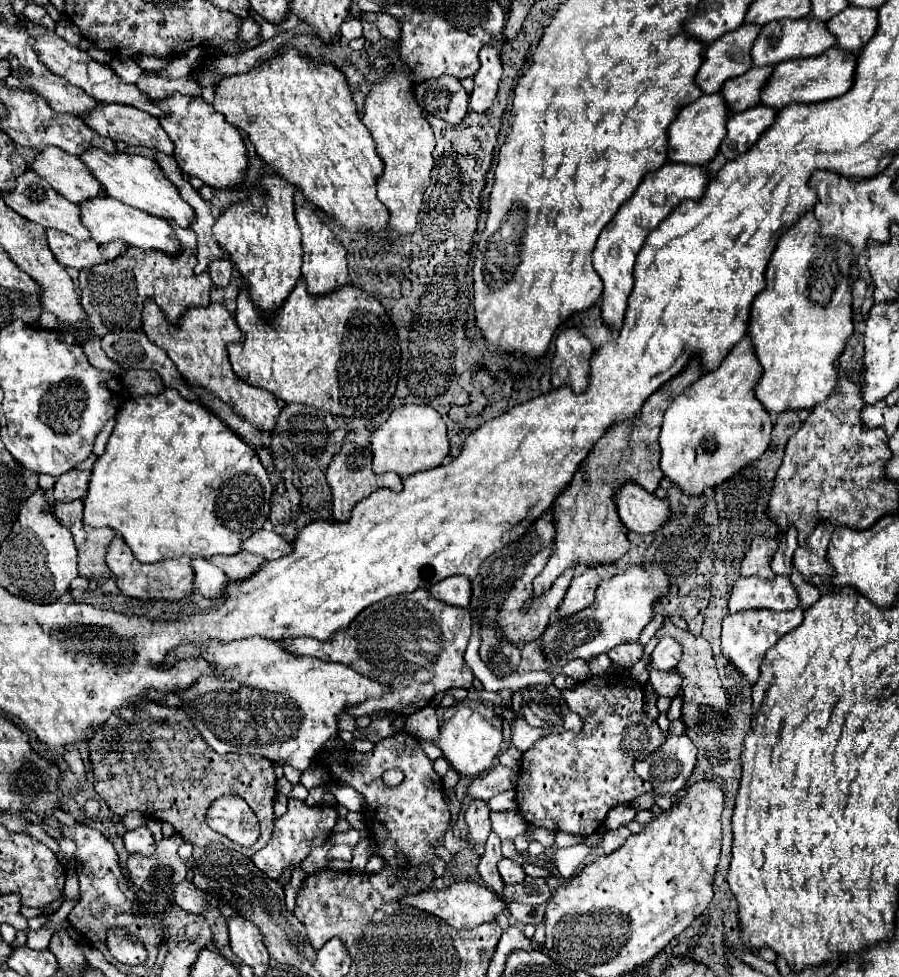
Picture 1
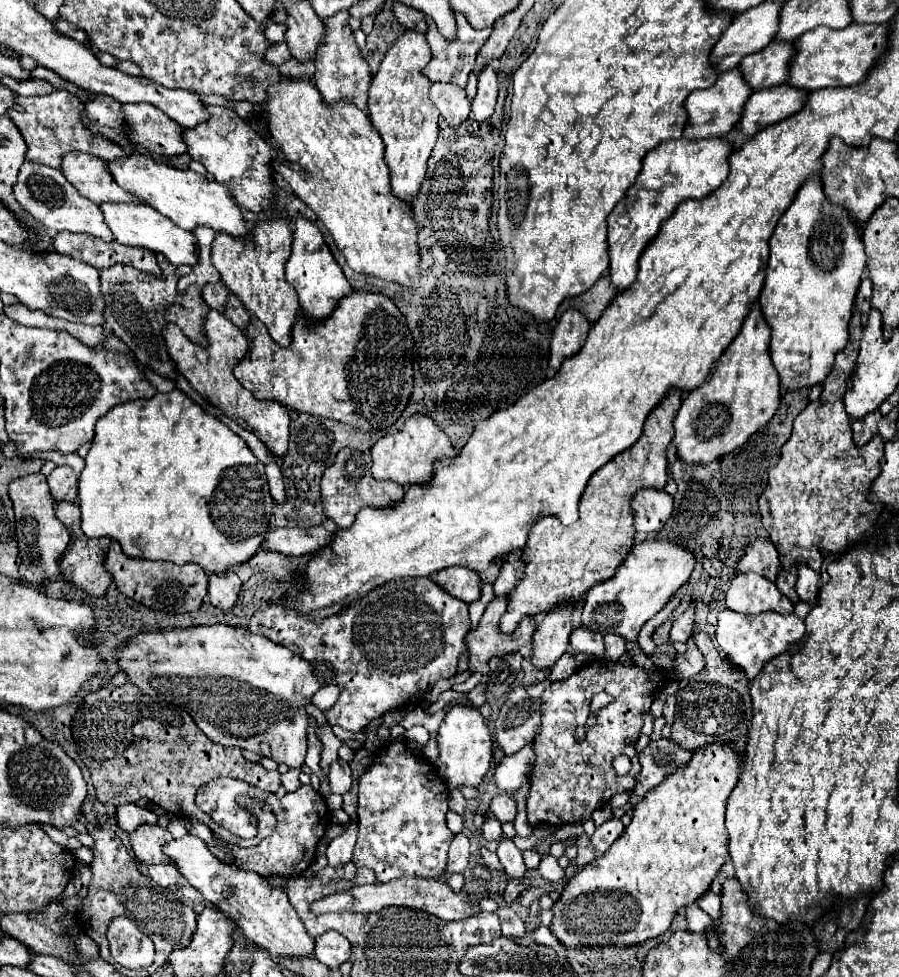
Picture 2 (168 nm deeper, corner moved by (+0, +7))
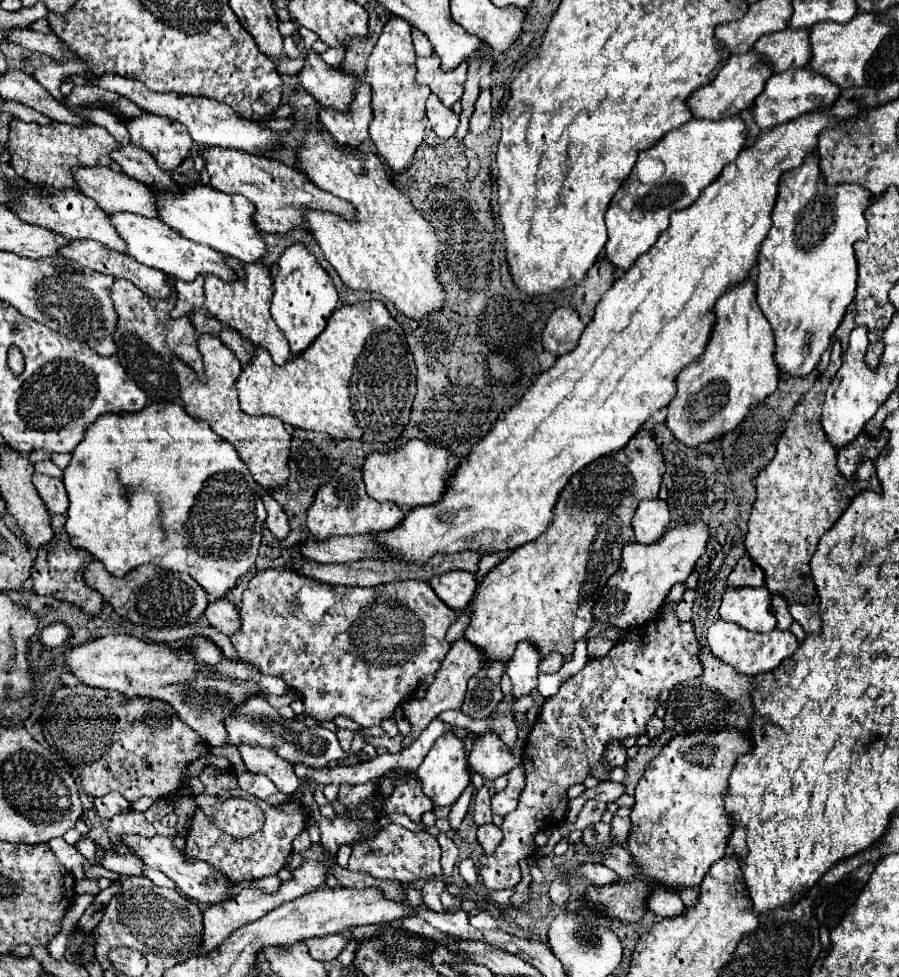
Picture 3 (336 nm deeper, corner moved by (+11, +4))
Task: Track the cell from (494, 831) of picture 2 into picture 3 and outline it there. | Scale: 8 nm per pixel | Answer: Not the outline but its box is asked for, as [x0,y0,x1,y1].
[472,786,492,826]

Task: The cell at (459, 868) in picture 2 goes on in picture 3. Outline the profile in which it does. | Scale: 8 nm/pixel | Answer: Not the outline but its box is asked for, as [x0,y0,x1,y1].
[422,880,444,912]

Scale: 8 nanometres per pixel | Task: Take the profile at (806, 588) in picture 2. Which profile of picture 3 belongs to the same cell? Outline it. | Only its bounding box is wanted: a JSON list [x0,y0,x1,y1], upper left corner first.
[788,604,820,634]

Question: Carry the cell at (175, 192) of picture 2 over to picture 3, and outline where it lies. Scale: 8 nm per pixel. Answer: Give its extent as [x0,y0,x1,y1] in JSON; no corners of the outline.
[148,184,266,262]

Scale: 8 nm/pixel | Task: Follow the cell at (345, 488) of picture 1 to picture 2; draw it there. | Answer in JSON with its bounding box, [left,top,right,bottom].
[321,449,405,529]

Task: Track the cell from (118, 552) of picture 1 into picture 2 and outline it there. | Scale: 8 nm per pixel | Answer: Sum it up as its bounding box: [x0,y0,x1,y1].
[105,541,207,613]

